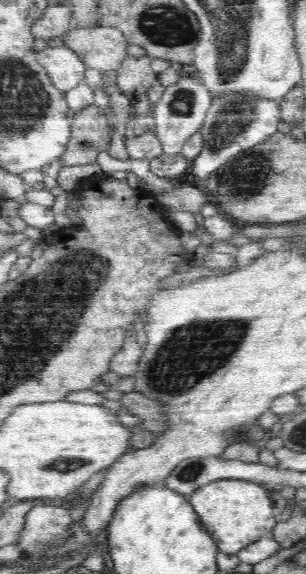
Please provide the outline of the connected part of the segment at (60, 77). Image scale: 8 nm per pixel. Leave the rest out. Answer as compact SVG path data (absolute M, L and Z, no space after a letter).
M48 46L39 51L37 60L46 70L53 85L62 92L68 92L81 85L85 79L86 64L68 46Z

